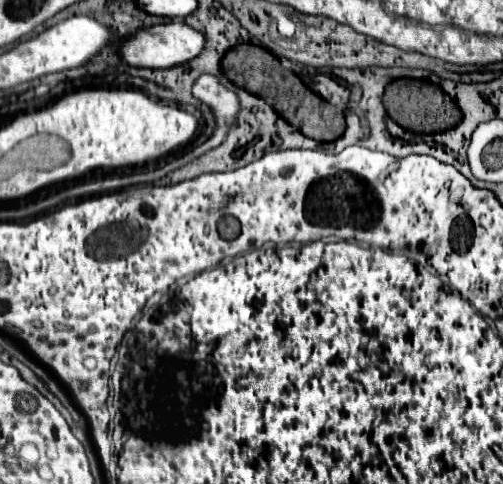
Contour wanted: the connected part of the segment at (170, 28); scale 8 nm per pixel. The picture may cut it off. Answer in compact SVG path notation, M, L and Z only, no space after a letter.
M174 20L170 24L160 24L160 26L138 30L134 38L122 44L120 56L130 66L138 66L138 68L174 68L174 66L186 64L194 60L196 56L200 56L204 48L206 48L206 36L202 32L196 32L184 20Z

